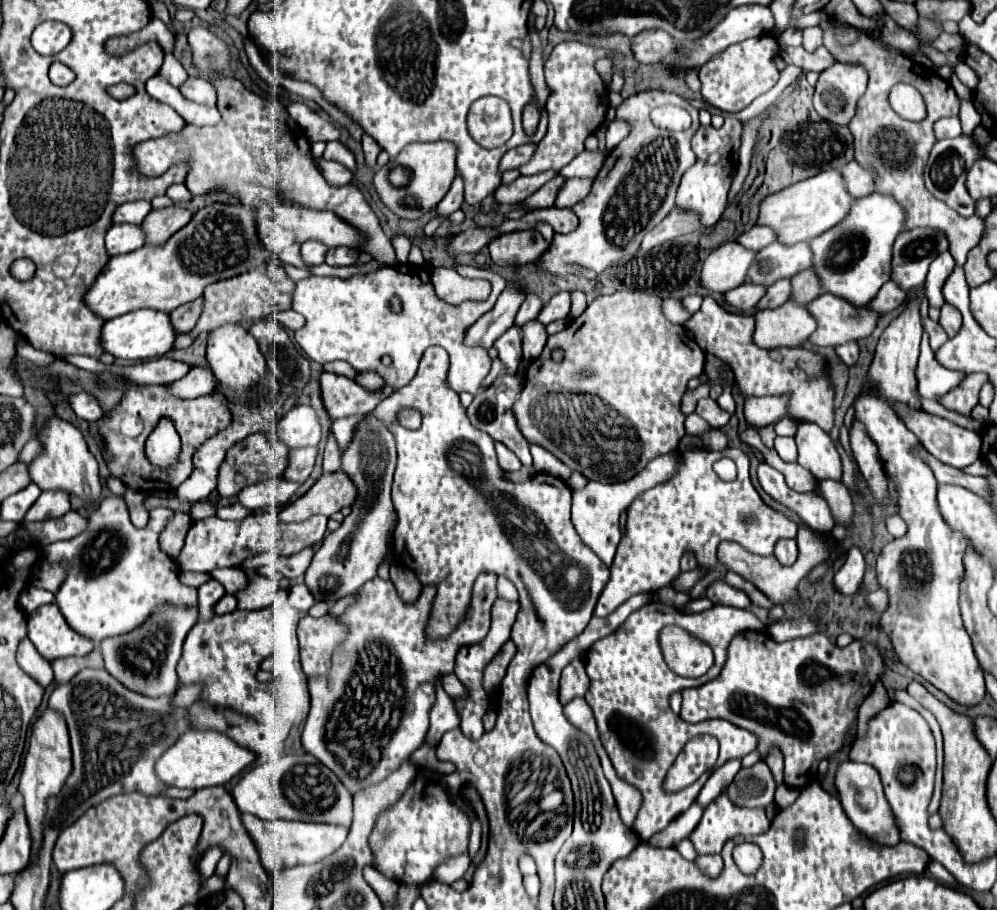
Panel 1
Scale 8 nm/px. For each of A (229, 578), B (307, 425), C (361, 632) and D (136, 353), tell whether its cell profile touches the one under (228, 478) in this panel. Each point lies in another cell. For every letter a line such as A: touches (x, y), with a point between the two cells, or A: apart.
A: apart
B: touches (282, 443)
C: apart
D: apart

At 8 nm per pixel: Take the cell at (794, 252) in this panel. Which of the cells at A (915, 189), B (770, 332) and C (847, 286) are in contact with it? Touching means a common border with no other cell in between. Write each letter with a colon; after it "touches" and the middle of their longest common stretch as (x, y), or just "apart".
A: apart
B: apart
C: touches (811, 253)

